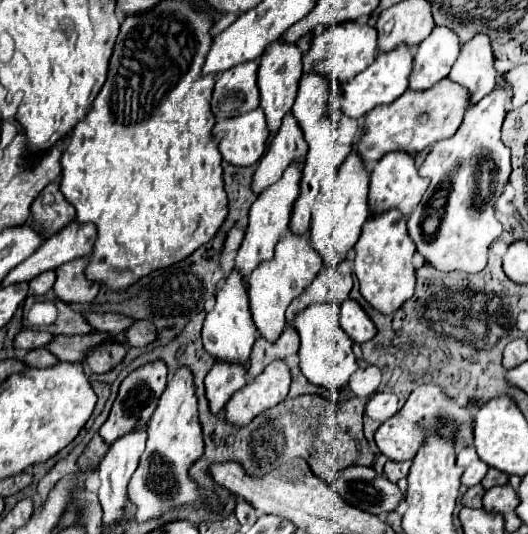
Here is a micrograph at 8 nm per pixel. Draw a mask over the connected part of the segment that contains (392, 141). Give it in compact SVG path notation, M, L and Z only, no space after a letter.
M445 77L429 89L423 89L423 91L407 89L393 103L377 105L371 113L367 113L363 123L363 135L357 143L365 163L379 161L385 153L397 151L397 149L411 151L411 153L423 151L425 147L455 135L455 131L463 121L465 109L469 107L469 99L471 99L471 93L467 91L467 87L453 83L449 77Z

